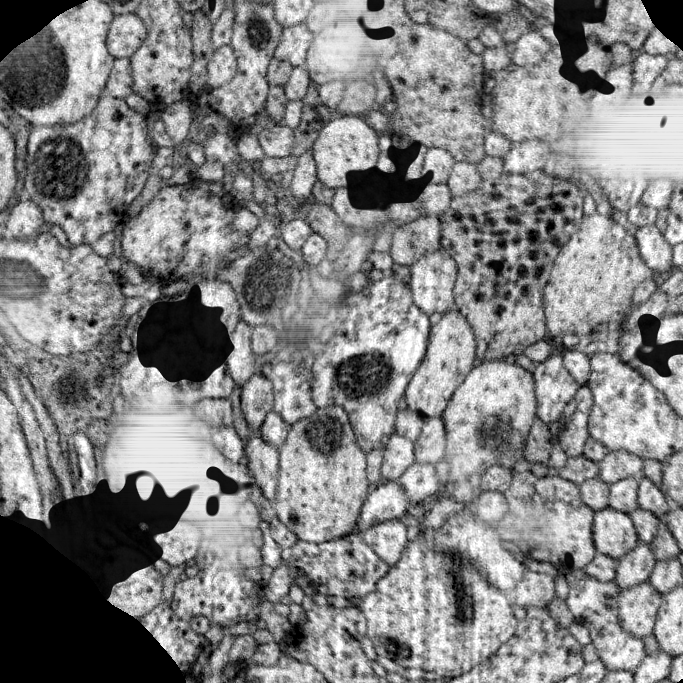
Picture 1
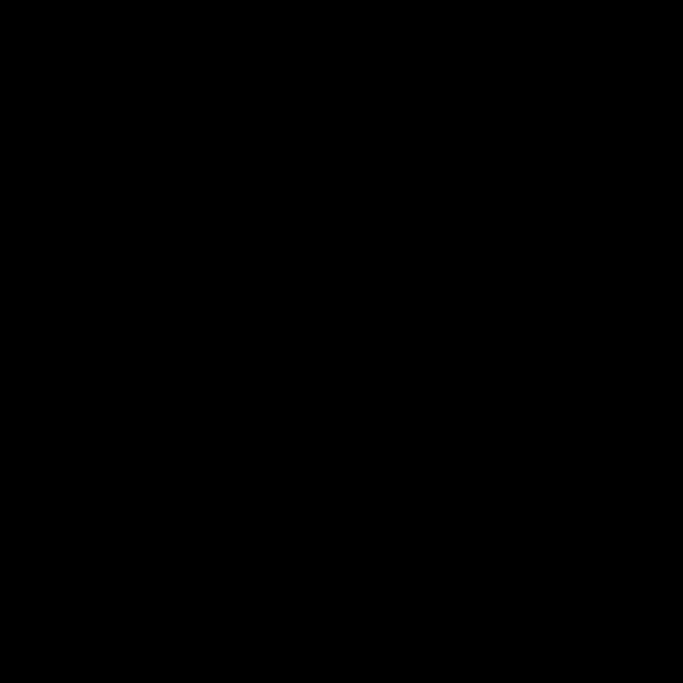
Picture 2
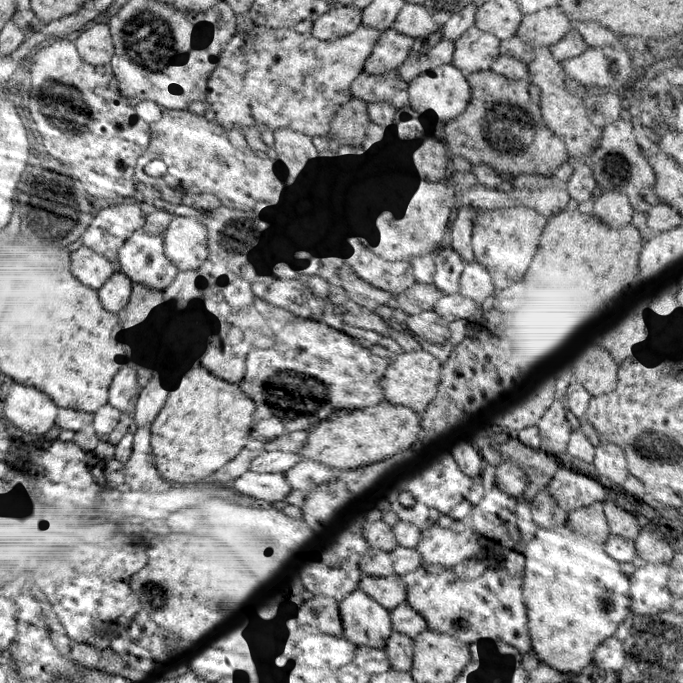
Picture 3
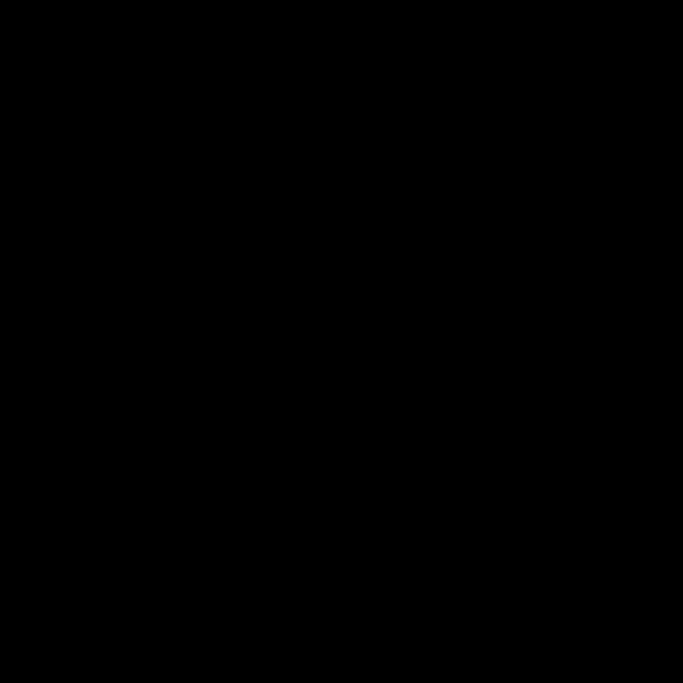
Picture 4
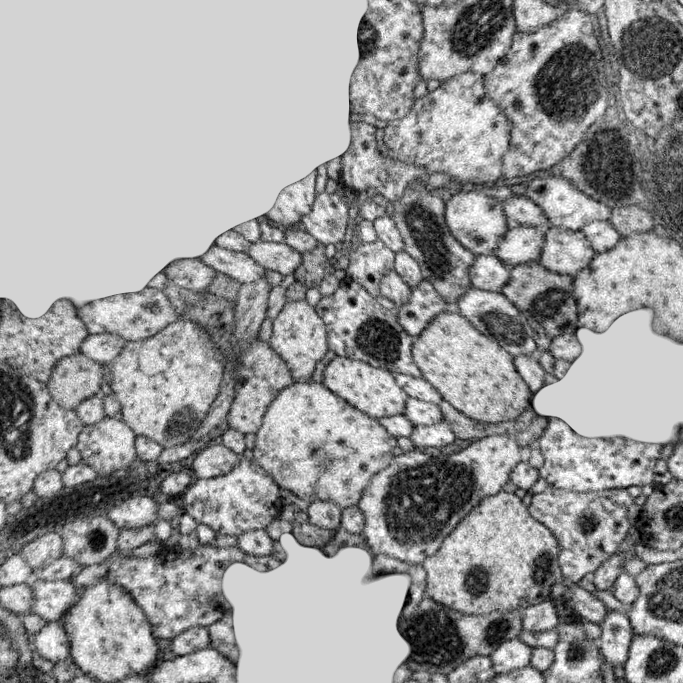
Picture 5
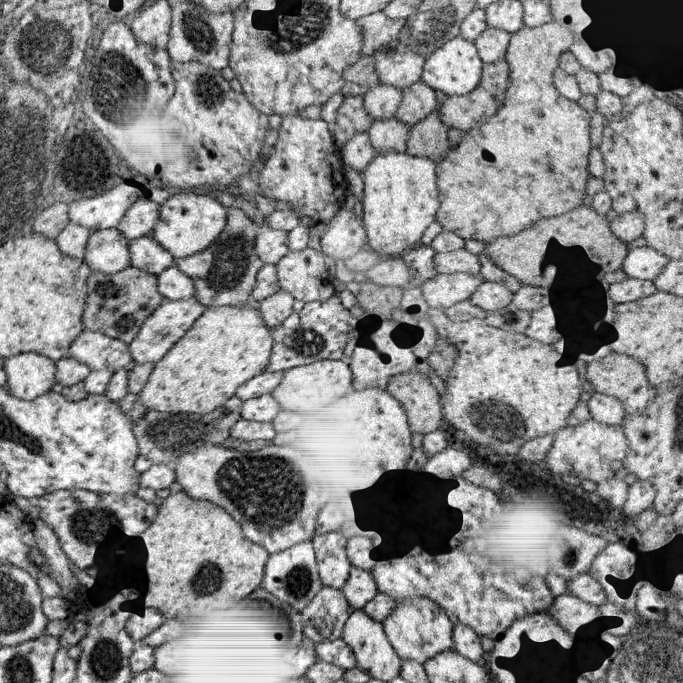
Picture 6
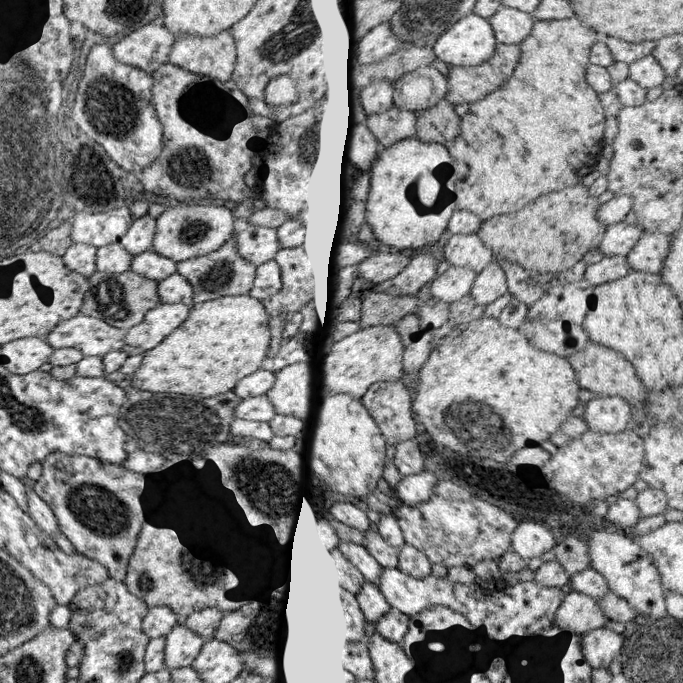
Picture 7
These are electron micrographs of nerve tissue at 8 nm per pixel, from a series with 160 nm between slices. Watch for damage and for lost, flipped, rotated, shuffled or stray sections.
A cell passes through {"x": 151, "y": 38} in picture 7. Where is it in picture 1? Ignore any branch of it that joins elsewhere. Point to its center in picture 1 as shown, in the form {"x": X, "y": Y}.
{"x": 25, "y": 219}

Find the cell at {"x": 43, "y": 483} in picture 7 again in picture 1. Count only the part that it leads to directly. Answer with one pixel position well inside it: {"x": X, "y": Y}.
{"x": 331, "y": 647}

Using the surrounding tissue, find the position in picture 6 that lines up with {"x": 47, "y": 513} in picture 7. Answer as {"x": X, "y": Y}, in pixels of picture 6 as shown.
{"x": 48, "y": 528}

